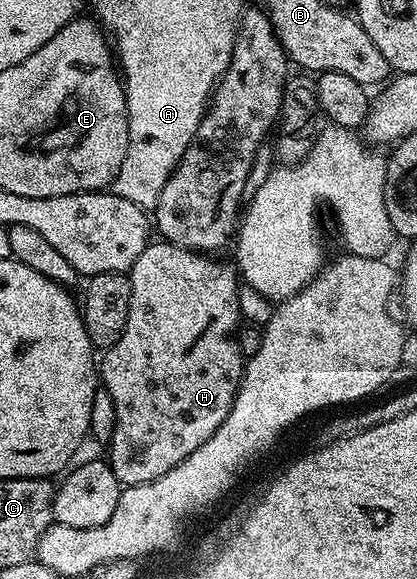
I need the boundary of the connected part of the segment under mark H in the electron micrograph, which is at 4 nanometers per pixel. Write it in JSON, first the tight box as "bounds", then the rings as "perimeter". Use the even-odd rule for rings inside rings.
{"bounds":[99,240,243,487],"perimeter":[[[164,240],[150,241],[149,247],[135,260],[132,270],[128,271],[131,284],[131,308],[127,312],[127,328],[123,336],[110,350],[104,351],[99,358],[99,382],[104,390],[111,396],[115,404],[115,432],[108,443],[109,455],[107,461],[112,466],[115,476],[121,481],[122,487],[141,486],[144,482],[154,482],[163,472],[171,472],[199,444],[211,440],[215,428],[223,424],[227,412],[237,395],[237,389],[241,383],[241,371],[243,369],[243,355],[239,341],[239,327],[241,322],[241,302],[237,299],[237,282],[239,286],[239,274],[232,265],[225,262],[216,262],[216,257],[206,256],[196,250],[188,250],[182,246],[176,246]]]}

